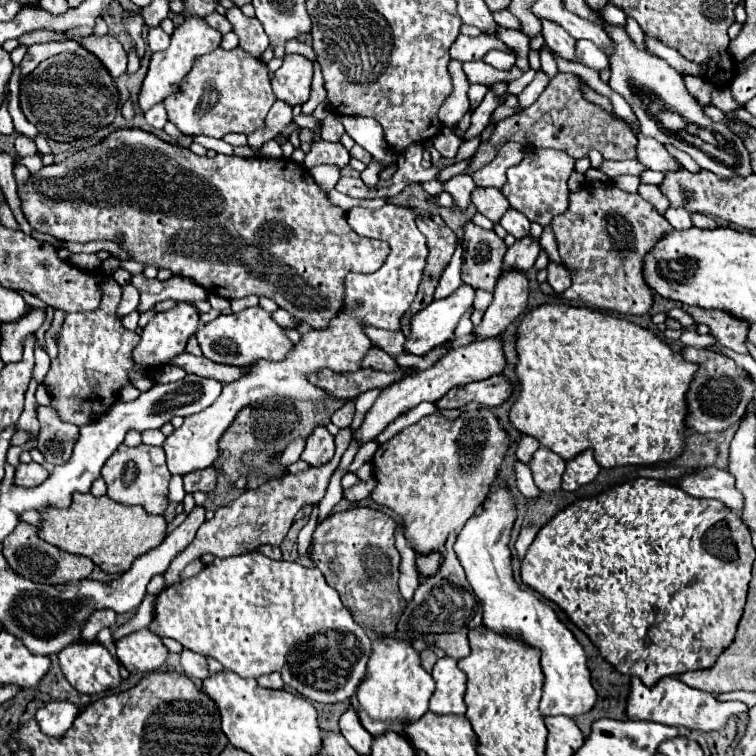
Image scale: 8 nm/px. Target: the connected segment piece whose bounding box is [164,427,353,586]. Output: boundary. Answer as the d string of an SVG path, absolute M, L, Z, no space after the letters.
M350 427L339 431L335 436L336 450L334 458L328 464L322 464L318 468L308 468L308 470L298 472L298 474L286 474L282 478L268 480L266 484L258 486L256 490L248 490L242 496L238 496L236 500L232 500L230 504L218 508L214 518L204 522L198 528L194 542L170 562L168 572L164 574L166 586L168 584L176 584L178 578L180 578L180 572L186 568L186 564L190 564L192 560L200 558L206 552L210 552L210 554L214 554L218 558L228 558L228 556L234 556L234 554L254 552L262 544L280 546L280 542L284 540L286 532L290 530L298 510L302 506L306 506L306 504L316 504L316 500L320 502L324 498L328 482L330 482L330 476L338 468L338 464L340 464L343 454L348 448L352 436Z

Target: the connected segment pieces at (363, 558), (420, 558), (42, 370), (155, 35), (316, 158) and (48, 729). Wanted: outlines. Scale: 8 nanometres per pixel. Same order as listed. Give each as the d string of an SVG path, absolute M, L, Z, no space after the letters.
M352 508L318 522L308 558L340 594L356 624L370 634L394 634L406 602L398 592L400 554L394 548L396 522L380 510Z
M416 552L416 570L422 580L436 576L440 572L442 564L444 564L444 556L440 552L428 552L428 554Z
M36 344L36 364L32 370L32 378L40 384L44 380L44 376L48 374L48 368L50 368L50 356Z
M150 28L150 32L148 32L148 48L152 52L166 50L168 44L170 44L170 36L162 28Z
M314 142L312 144L312 150L304 156L304 168L312 168L316 164L332 164L332 166L338 166L340 170L350 162L350 154L348 150L338 144L338 142Z
M52 700L52 702L48 702L36 710L36 720L38 720L38 724L46 736L58 738L70 730L78 712L80 712L80 708L72 702Z

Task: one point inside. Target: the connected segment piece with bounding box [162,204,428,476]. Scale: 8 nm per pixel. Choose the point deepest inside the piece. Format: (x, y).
(378, 299)

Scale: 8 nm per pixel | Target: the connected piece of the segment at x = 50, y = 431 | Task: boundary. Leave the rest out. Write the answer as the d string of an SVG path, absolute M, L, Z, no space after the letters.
M38 406L38 420L40 420L40 452L46 462L58 466L66 464L72 456L74 442L78 438L78 426L66 424L58 418L54 408Z

